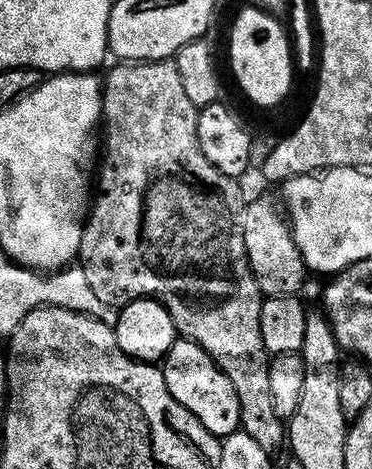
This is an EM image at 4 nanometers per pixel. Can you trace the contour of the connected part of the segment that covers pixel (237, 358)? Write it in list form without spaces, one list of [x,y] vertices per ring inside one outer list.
[[[125,60],[119,61],[118,66],[114,66],[107,72],[106,78],[101,79],[102,83],[102,120],[100,123],[100,165],[96,170],[96,189],[92,194],[92,201],[88,207],[88,213],[82,223],[82,235],[80,236],[80,248],[78,249],[78,257],[76,259],[77,265],[81,266],[85,278],[88,280],[88,285],[91,286],[92,292],[96,292],[96,296],[100,300],[104,300],[104,304],[108,304],[112,308],[121,308],[127,302],[132,301],[134,298],[154,298],[157,302],[170,313],[174,321],[174,329],[181,337],[191,338],[196,344],[200,344],[200,348],[204,348],[204,352],[208,352],[208,356],[212,356],[212,360],[224,372],[224,376],[228,376],[228,380],[232,380],[232,388],[236,388],[236,400],[240,400],[240,429],[245,434],[252,436],[252,440],[256,440],[256,444],[260,444],[268,452],[273,451],[273,446],[278,446],[287,441],[288,426],[287,423],[280,416],[276,416],[276,407],[272,405],[272,391],[268,385],[268,372],[270,371],[271,355],[267,354],[264,348],[264,340],[260,340],[260,308],[262,307],[263,293],[258,289],[258,282],[254,279],[252,268],[248,264],[248,256],[244,248],[244,228],[242,227],[242,215],[244,213],[244,197],[242,198],[242,190],[239,179],[229,178],[224,176],[224,172],[220,172],[220,168],[216,168],[216,164],[212,164],[208,160],[208,156],[204,156],[204,152],[200,152],[200,140],[196,136],[196,120],[198,119],[199,107],[192,104],[192,100],[188,100],[188,95],[184,93],[184,84],[180,84],[180,72],[176,68],[173,60],[163,60],[161,62],[127,62]]]

